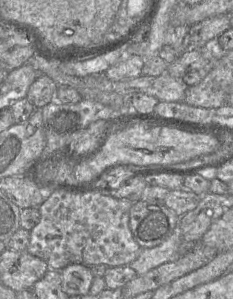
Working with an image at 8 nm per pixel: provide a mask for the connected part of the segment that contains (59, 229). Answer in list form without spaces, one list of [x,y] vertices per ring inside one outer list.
[[[68,188],[46,191],[46,199],[38,207],[40,220],[30,230],[30,239],[26,251],[41,258],[47,263],[49,269],[56,271],[61,271],[72,263],[79,263],[88,267],[98,264],[108,267],[129,265],[138,257],[141,250],[129,227],[129,211],[133,202],[102,193],[94,190]]]

